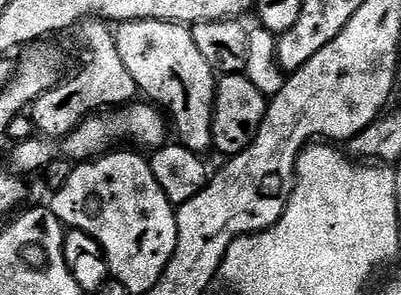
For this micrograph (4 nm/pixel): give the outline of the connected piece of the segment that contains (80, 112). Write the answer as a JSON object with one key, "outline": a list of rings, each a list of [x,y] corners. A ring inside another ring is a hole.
{"outline":[[[85,19],[78,28],[80,38],[87,50],[92,53],[88,64],[70,80],[61,81],[50,92],[43,93],[30,108],[37,131],[53,140],[64,138],[87,117],[101,110],[129,105],[139,97],[134,76],[126,69],[122,56],[118,54],[113,29],[101,19]]]}

